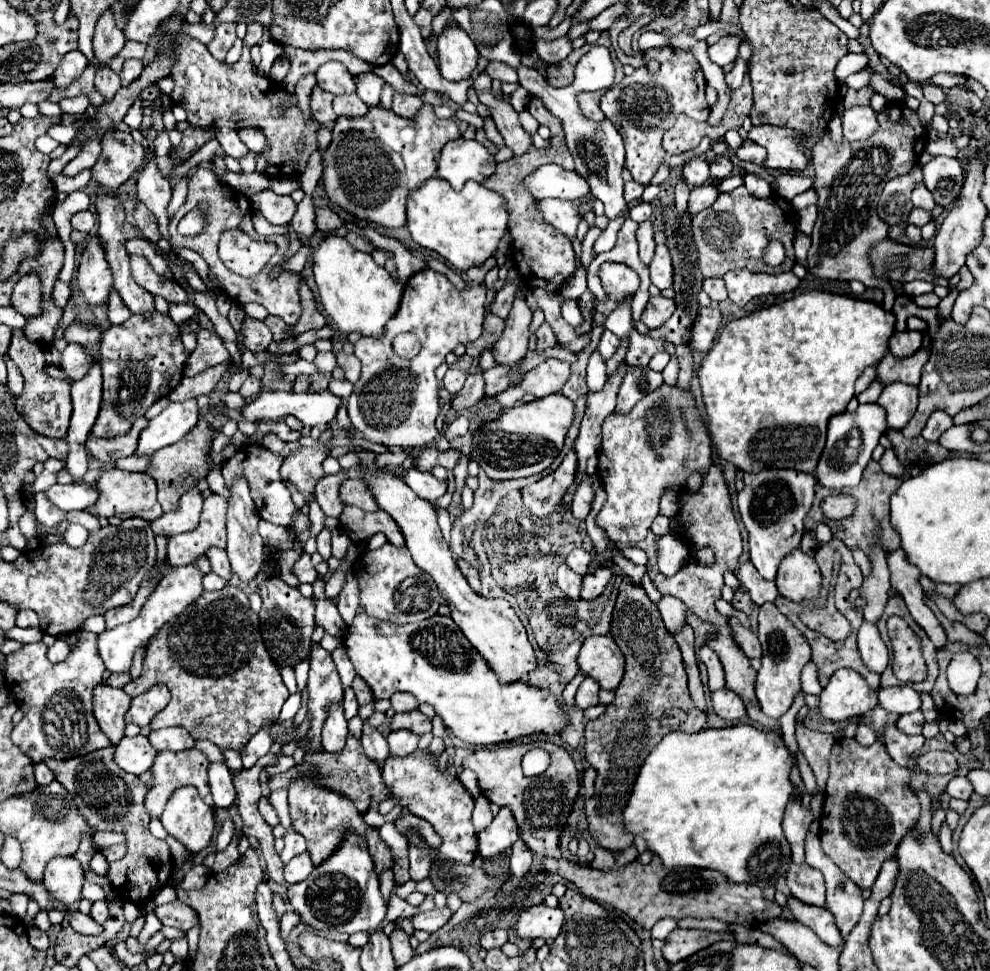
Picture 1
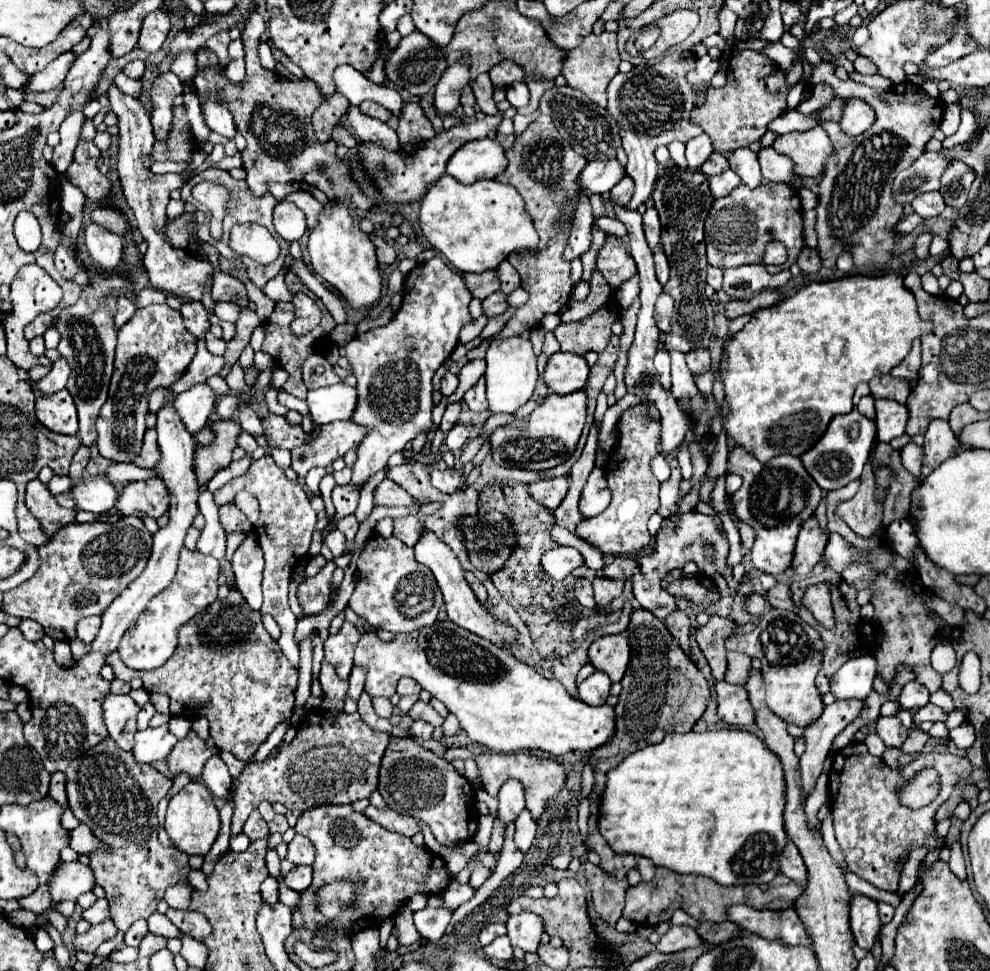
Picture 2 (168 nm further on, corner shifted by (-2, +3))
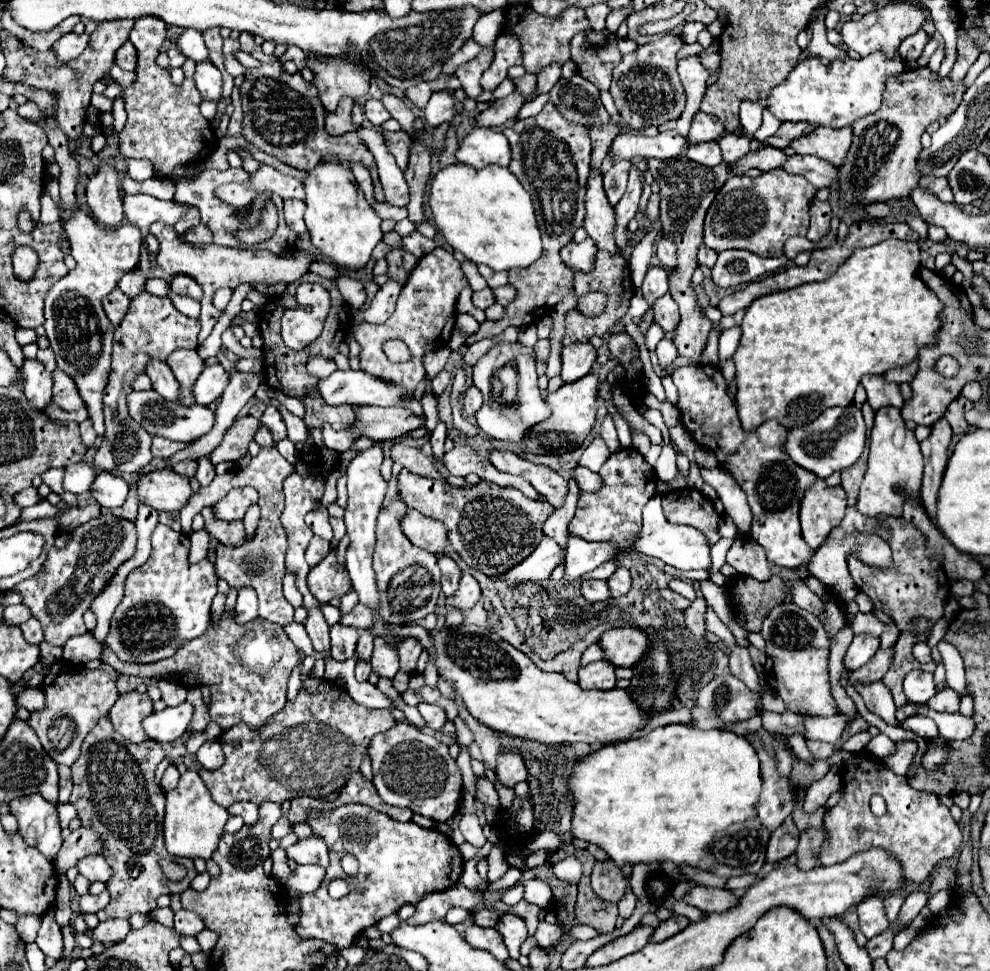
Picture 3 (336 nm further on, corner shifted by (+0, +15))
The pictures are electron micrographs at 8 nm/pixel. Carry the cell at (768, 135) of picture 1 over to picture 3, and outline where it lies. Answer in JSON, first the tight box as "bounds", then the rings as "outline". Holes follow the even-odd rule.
{"bounds":[792,126,852,166],"outline":[[[852,126],[832,130],[832,128],[816,128],[814,132],[792,140],[792,148],[798,154],[814,154],[822,160],[832,162],[834,166],[844,164],[844,156],[848,156],[848,148],[852,144]]]}

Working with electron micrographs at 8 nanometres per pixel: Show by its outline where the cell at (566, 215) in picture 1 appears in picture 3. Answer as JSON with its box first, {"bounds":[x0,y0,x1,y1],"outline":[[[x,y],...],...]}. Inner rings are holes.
{"bounds":[562,238,598,274],"outline":[[[586,238],[580,244],[570,242],[566,248],[562,248],[562,260],[570,270],[586,274],[586,272],[592,272],[594,268],[596,252],[598,252],[596,244],[590,238]]]}

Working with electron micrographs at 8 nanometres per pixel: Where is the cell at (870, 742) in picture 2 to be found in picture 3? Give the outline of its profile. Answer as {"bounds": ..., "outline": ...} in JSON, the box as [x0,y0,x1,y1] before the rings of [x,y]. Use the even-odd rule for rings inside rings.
{"bounds":[866,734,896,758],"outline":[[[878,734],[878,736],[874,736],[872,740],[870,740],[870,744],[866,746],[866,750],[868,752],[872,752],[872,756],[876,756],[876,758],[886,758],[886,756],[890,756],[896,748],[894,748],[896,744],[886,736],[886,734]]]}

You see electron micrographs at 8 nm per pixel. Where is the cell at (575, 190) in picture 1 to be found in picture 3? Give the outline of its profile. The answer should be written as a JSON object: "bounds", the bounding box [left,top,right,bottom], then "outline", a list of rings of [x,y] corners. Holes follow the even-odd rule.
{"bounds":[610,132,688,160],"outline":[[[660,132],[652,138],[644,136],[644,134],[620,134],[614,138],[612,146],[610,146],[610,156],[614,160],[624,158],[624,160],[632,160],[636,156],[648,160],[648,158],[658,158],[658,160],[666,160],[666,158],[674,158],[680,156],[686,148],[688,148],[688,138],[680,136],[680,132]]]}

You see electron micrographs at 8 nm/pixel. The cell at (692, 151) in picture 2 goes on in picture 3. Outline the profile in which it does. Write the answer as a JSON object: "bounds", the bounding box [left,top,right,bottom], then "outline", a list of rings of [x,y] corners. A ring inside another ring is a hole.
{"bounds":[690,112,724,144],"outline":[[[698,112],[692,120],[692,128],[690,128],[690,142],[698,144],[698,142],[710,142],[710,140],[718,140],[720,136],[724,136],[724,126],[720,124],[720,120],[716,120],[716,116],[710,116],[706,112]]]}

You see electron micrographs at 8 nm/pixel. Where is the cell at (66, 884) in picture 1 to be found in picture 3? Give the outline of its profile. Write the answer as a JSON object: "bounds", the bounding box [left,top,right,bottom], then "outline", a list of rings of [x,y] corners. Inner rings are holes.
{"bounds":[76,856,112,882],"outline":[[[86,856],[76,864],[78,872],[82,876],[86,876],[90,882],[108,882],[112,878],[112,868],[108,866],[108,862],[104,860],[104,856]]]}

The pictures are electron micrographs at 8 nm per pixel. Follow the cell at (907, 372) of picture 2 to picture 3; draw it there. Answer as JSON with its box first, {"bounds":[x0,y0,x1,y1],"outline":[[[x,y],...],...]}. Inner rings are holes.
{"bounds":[884,360,918,384],"outline":[[[914,360],[912,364],[908,364],[908,366],[902,366],[902,368],[896,368],[896,370],[890,370],[890,372],[886,372],[884,374],[884,380],[886,382],[894,382],[894,384],[904,384],[904,382],[912,382],[914,380],[914,376],[916,376],[916,372],[918,372],[918,360]]]}

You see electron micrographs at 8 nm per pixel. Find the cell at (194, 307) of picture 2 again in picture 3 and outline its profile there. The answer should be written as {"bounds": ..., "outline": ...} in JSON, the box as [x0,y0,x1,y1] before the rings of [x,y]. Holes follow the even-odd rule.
{"bounds":[170,276,202,300],"outline":[[[174,276],[170,282],[170,288],[176,294],[184,294],[184,296],[192,296],[196,300],[202,300],[200,284],[196,284],[196,280],[192,280],[192,276]]]}

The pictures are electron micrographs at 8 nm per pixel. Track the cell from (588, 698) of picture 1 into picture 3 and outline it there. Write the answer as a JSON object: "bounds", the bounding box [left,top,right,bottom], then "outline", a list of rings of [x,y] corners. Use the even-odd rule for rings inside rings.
{"bounds":[578,660,616,690],"outline":[[[606,660],[592,662],[588,666],[580,666],[578,670],[578,684],[584,690],[612,690],[616,686],[616,674],[614,674],[614,664],[608,664]]]}

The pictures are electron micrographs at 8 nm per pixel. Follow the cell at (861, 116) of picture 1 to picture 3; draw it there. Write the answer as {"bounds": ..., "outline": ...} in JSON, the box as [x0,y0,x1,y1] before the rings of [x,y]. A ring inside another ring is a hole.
{"bounds":[768,52,904,130],"outline":[[[874,52],[872,56],[864,56],[860,60],[832,60],[830,68],[818,58],[806,58],[788,74],[784,84],[772,88],[768,96],[768,110],[782,122],[810,122],[814,126],[830,126],[840,130],[876,112],[882,104],[886,80],[890,76],[898,76],[902,70],[904,60],[900,54],[886,58],[882,52]]]}

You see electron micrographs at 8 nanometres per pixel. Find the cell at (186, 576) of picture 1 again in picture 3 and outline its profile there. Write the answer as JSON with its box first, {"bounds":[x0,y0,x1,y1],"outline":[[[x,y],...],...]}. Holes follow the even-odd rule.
{"bounds":[104,524,218,664],"outline":[[[158,524],[152,532],[152,554],[146,560],[146,564],[134,568],[124,584],[124,598],[114,610],[114,616],[110,620],[110,632],[104,640],[104,644],[124,662],[130,664],[146,664],[146,662],[158,662],[164,658],[170,658],[176,654],[176,648],[186,644],[192,638],[202,636],[210,626],[210,606],[216,596],[216,584],[218,578],[214,574],[214,564],[204,558],[198,564],[188,564],[188,550],[190,540],[182,532],[174,532],[172,528]]]}

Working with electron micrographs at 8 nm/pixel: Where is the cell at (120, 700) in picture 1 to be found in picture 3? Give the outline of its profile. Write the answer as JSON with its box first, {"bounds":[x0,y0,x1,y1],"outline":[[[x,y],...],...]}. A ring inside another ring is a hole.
{"bounds":[110,692,154,742],"outline":[[[130,692],[130,694],[122,694],[116,704],[110,710],[110,720],[114,724],[114,728],[128,738],[130,742],[146,742],[148,736],[142,728],[142,720],[146,716],[150,716],[154,712],[152,708],[152,700],[148,694],[142,692]]]}

